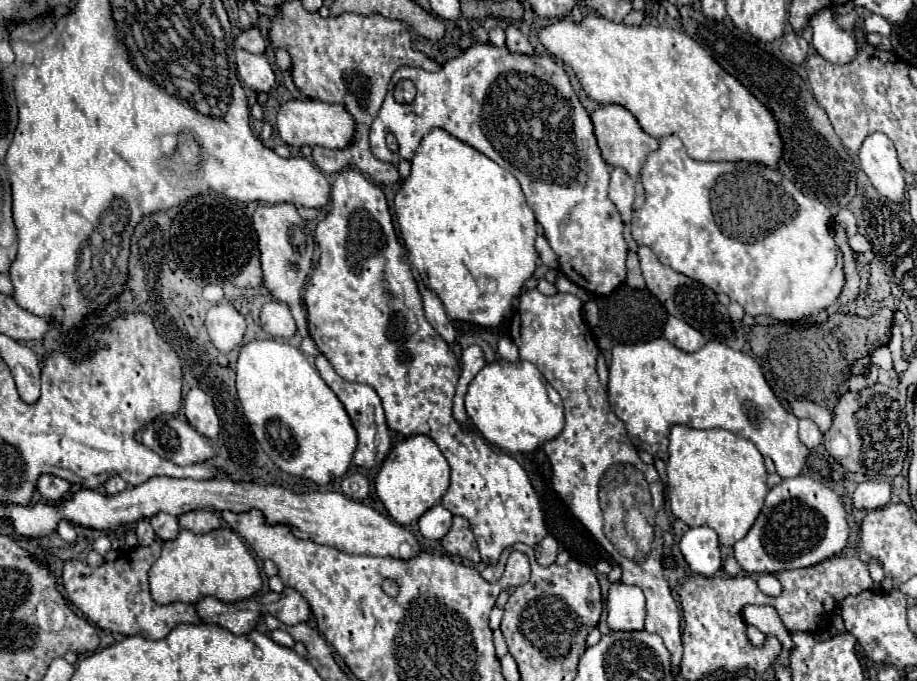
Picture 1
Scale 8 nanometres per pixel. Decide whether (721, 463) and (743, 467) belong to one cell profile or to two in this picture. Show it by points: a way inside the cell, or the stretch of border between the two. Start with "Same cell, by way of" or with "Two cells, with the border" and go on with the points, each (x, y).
Same cell, by way of (732, 457)

